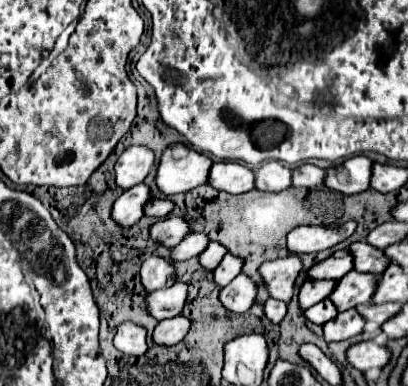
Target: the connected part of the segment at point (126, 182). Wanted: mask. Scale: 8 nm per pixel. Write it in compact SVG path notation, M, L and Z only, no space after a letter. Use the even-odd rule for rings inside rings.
M129 146L115 164L115 182L127 190L145 180L153 166L153 152L145 146Z

